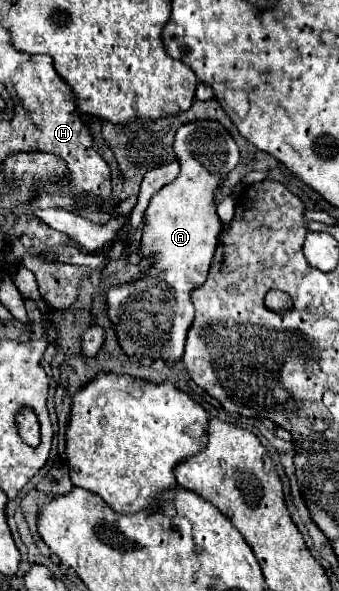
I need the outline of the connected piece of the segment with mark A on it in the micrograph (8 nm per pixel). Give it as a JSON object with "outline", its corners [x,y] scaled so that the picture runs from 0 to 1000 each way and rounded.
{"outline":[[[581,203],[563,210],[540,210],[516,230],[516,261],[534,277],[534,294],[504,311],[481,315],[445,335],[428,355],[410,426],[422,430],[422,437],[445,440],[445,453],[410,474],[327,484],[316,491],[316,535],[333,545],[351,585],[375,602],[404,602],[410,609],[475,606],[481,613],[534,613],[546,569],[569,541],[569,514],[558,497],[575,484],[593,484],[611,474],[617,447],[652,396],[652,376],[634,359],[634,328],[646,325],[646,305],[658,298],[658,288],[687,288],[705,274],[705,254],[681,227],[646,206],[628,203]]]}

